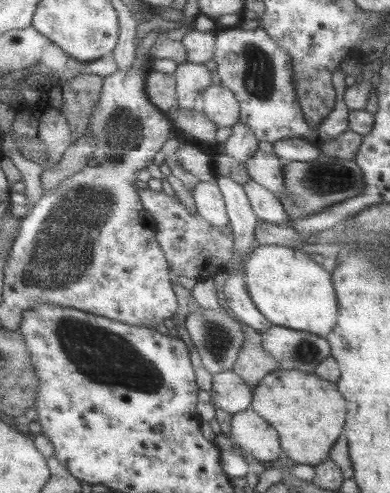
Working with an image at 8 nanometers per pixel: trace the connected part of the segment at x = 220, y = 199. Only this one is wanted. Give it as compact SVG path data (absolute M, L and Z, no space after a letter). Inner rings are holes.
M200 182L188 195L194 197L197 211L215 228L225 228L231 224L226 200L218 183Z

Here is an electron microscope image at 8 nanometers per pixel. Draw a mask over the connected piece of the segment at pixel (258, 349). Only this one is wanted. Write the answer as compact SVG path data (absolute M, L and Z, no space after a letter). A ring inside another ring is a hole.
M246 324L245 345L234 371L255 388L268 374L281 368L281 363L265 350L263 335Z

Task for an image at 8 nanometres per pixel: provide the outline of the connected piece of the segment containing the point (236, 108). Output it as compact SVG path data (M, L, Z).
M223 84L204 90L204 113L221 128L235 126L242 115L240 100L231 88Z

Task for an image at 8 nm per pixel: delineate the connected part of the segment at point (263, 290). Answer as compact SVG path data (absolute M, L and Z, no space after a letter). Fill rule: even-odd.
M275 244L257 245L246 260L248 291L260 311L277 326L329 338L337 328L339 300L333 276L303 250Z

